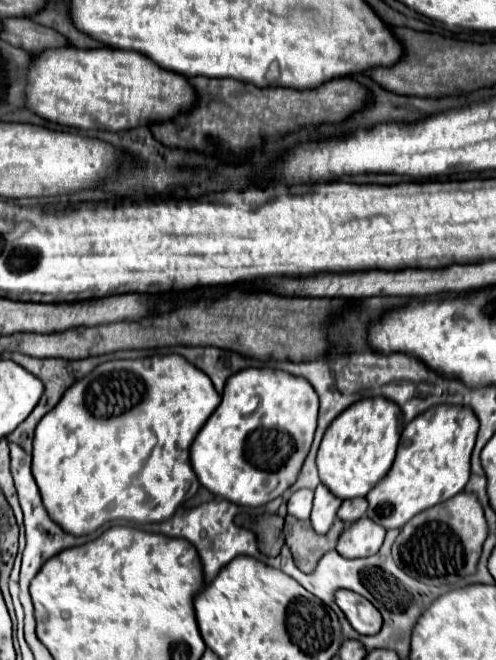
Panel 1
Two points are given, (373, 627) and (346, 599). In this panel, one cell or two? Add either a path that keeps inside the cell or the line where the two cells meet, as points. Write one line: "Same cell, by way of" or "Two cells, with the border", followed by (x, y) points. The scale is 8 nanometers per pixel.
Same cell, by way of (368, 628), (358, 623)

